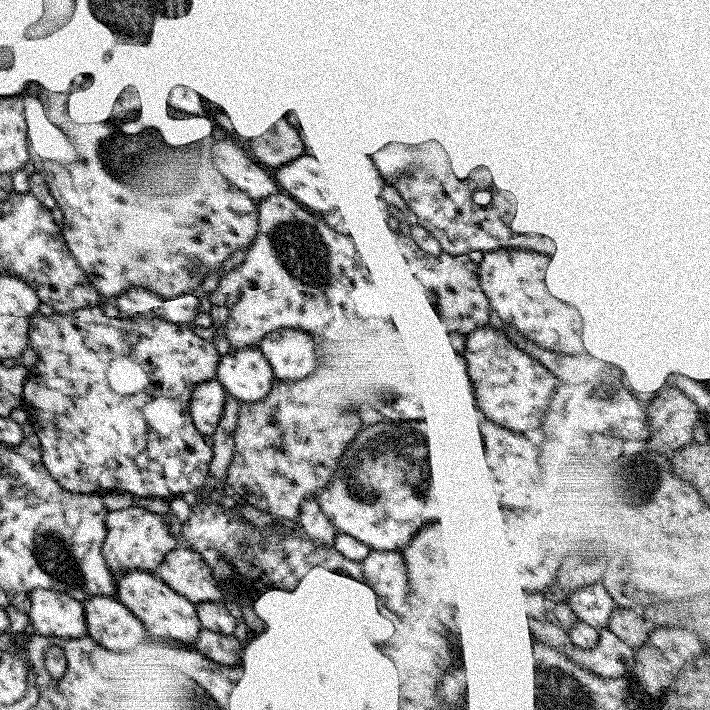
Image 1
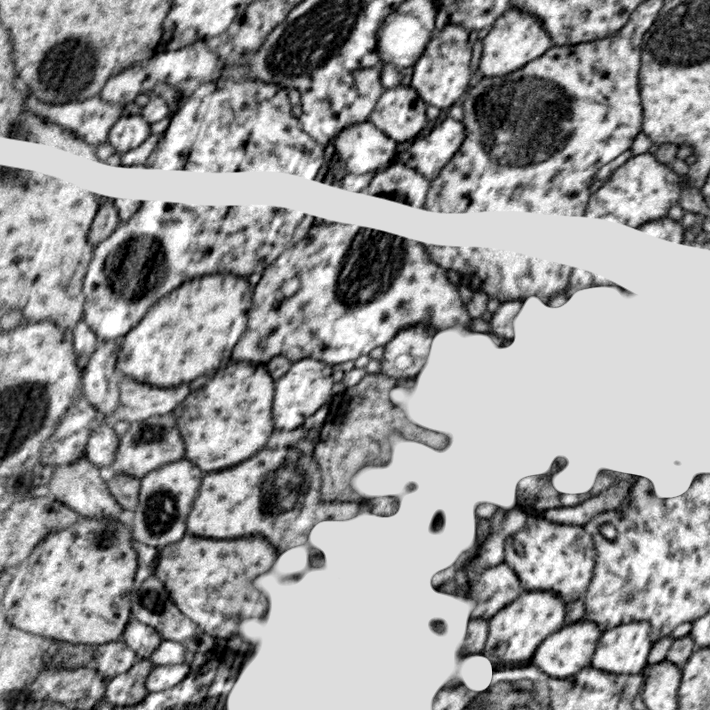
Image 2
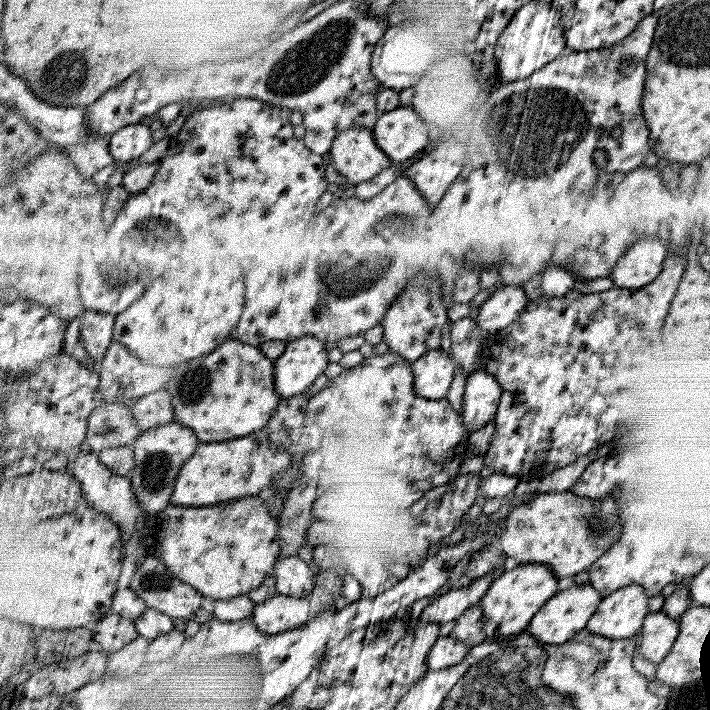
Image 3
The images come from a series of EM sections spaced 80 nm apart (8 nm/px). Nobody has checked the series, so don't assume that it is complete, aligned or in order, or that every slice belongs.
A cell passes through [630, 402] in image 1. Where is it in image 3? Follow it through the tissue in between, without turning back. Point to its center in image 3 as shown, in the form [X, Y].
[153, 410]

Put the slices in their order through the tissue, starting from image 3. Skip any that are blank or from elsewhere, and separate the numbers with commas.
3, 2, 1

